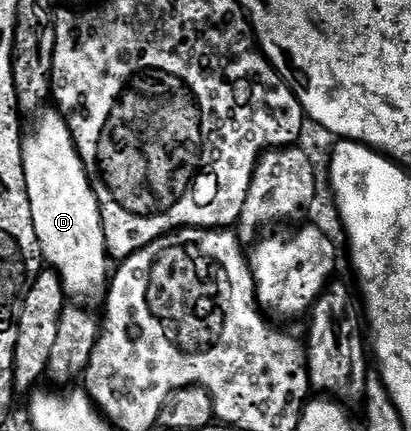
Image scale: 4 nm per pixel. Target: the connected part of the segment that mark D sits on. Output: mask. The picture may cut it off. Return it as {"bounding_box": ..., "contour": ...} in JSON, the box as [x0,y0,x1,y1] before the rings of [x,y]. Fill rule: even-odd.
{"bounding_box":[23,110,109,302],"contour":[[[47,110],[36,120],[39,121],[36,122],[35,129],[32,132],[30,129],[23,138],[23,169],[33,214],[33,226],[37,230],[37,242],[43,251],[44,261],[59,273],[63,290],[68,297],[91,302],[87,300],[95,300],[98,296],[100,299],[109,287],[109,253],[99,203],[63,115],[58,110]]]}

